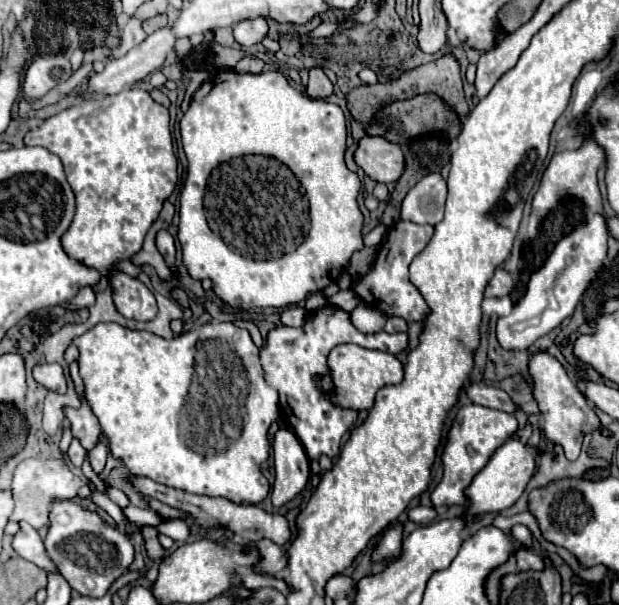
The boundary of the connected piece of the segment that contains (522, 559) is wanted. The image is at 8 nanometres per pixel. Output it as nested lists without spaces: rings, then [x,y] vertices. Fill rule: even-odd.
[[[521,549],[517,551],[515,557],[517,557],[519,571],[543,571],[545,569],[545,561],[541,559],[541,555],[531,549]]]

